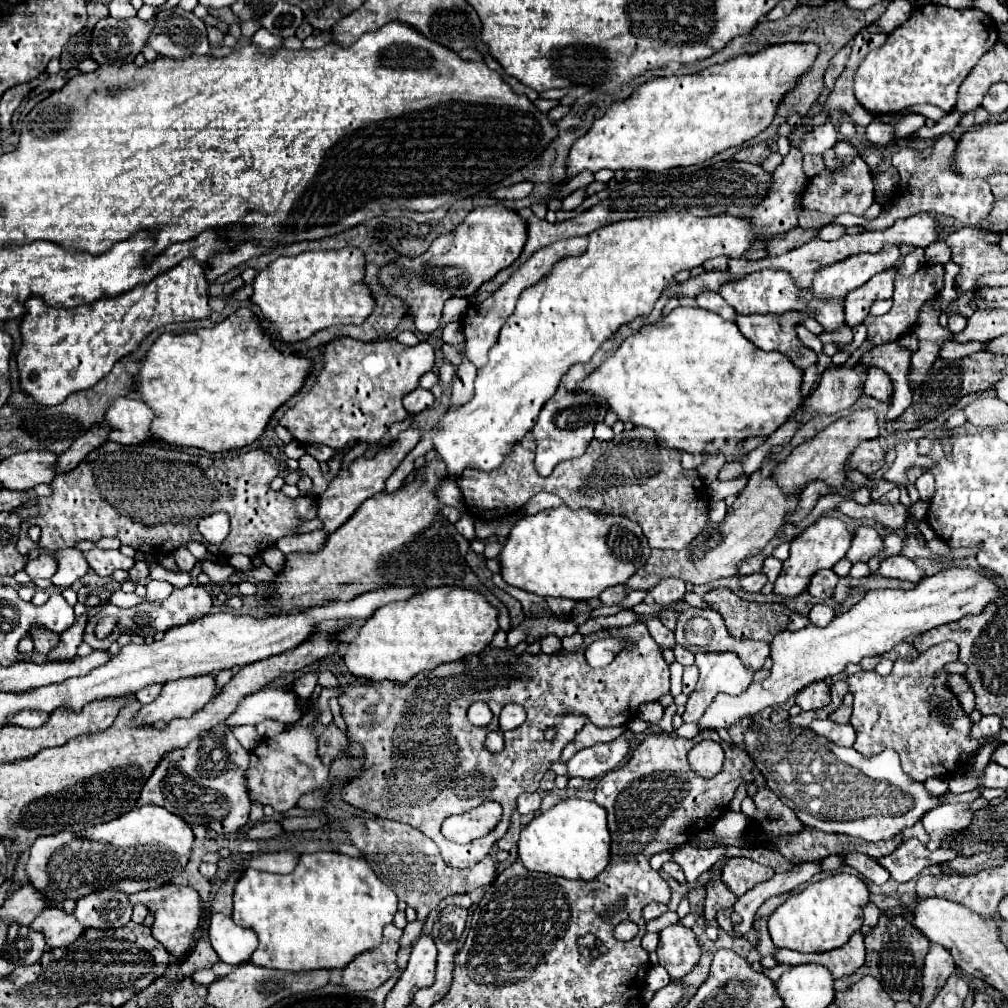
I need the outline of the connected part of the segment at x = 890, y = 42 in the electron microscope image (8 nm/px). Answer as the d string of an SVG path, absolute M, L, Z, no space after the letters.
M935 3L921 5L901 27L889 33L883 47L873 49L861 61L853 79L855 99L877 117L901 113L923 103L937 105L949 113L955 107L961 81L997 39L995 21L979 9L951 9Z

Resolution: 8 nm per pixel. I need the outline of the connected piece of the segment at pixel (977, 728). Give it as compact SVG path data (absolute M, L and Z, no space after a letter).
M983 715L983 719L973 725L971 737L973 737L973 739L987 739L987 737L997 735L999 731L1001 731L1001 717Z

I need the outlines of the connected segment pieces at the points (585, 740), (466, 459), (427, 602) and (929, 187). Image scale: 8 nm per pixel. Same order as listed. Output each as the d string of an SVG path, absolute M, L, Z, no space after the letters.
M588 722L583 727L581 733L577 733L577 737L563 749L561 753L561 763L567 763L577 751L581 751L583 747L593 747L595 743L603 743L603 741L611 741L615 737L619 737L625 726L613 727L613 729L597 729L597 726Z
M669 213L669 217L641 217L641 219L631 219L631 221L619 221L619 223L611 223L607 227L601 227L593 233L589 233L589 249L581 255L571 255L571 257L565 257L561 259L553 271L543 279L539 281L537 285L525 289L525 293L521 293L521 299L517 301L517 307L513 311L513 315L507 319L507 323L503 325L501 329L501 335L497 339L497 343L493 345L491 349L491 355L489 355L489 363L477 371L477 377L475 377L475 393L473 393L473 399L463 403L463 405L451 405L445 409L445 413L441 415L441 419L435 423L433 427L433 449L437 451L439 459L445 463L447 467L447 477L459 477L465 469L481 469L481 471L491 471L491 469L497 469L503 461L503 457L509 453L509 449L513 447L515 441L521 441L521 437L525 437L527 431L531 431L531 427L537 423L537 415L541 411L541 407L545 405L547 399L553 397L553 393L557 391L557 385L559 385L559 379L563 373L569 371L571 365L575 363L587 363L593 353L609 339L613 337L613 333L617 333L617 329L625 323L631 323L633 319L637 317L643 317L643 315L649 315L653 305L657 303L657 299L661 297L661 293L665 291L665 287L669 285L669 281L679 273L679 271L685 271L685 269L693 269L693 267L699 267L703 265L707 259L713 259L713 257L719 257L719 255L725 255L725 257L743 257L745 253L749 253L753 249L753 245L757 243L765 243L769 245L767 239L763 239L763 233L761 229L757 229L749 219L741 219L741 217L733 217L733 215L713 215L713 217L693 217L691 213Z
M463 587L425 589L425 593L413 599L379 607L373 617L363 623L359 635L347 645L343 661L359 679L407 683L419 671L481 653L491 643L497 629L497 609L489 605L481 593Z
M941 135L933 143L929 157L921 157L921 151L911 149L911 147L897 151L893 155L893 167L899 171L901 187L899 187L897 195L893 197L891 205L887 209L883 209L875 219L865 219L865 217L845 213L845 215L837 215L833 221L845 225L845 227L861 225L869 231L877 231L877 229L887 229L897 219L905 219L905 217L911 217L917 213L941 213L941 215L955 217L957 221L961 221L967 227L979 227L979 221L985 217L985 213L991 211L995 197L985 179L965 179L955 171L955 167L953 167L955 151L957 151L957 141L949 135Z

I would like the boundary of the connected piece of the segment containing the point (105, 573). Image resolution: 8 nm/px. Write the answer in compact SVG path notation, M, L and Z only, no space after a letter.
M97 547L91 551L85 551L85 559L87 559L89 567L101 577L111 577L111 573L115 569L129 571L135 565L135 561L125 557L121 551L101 551Z

